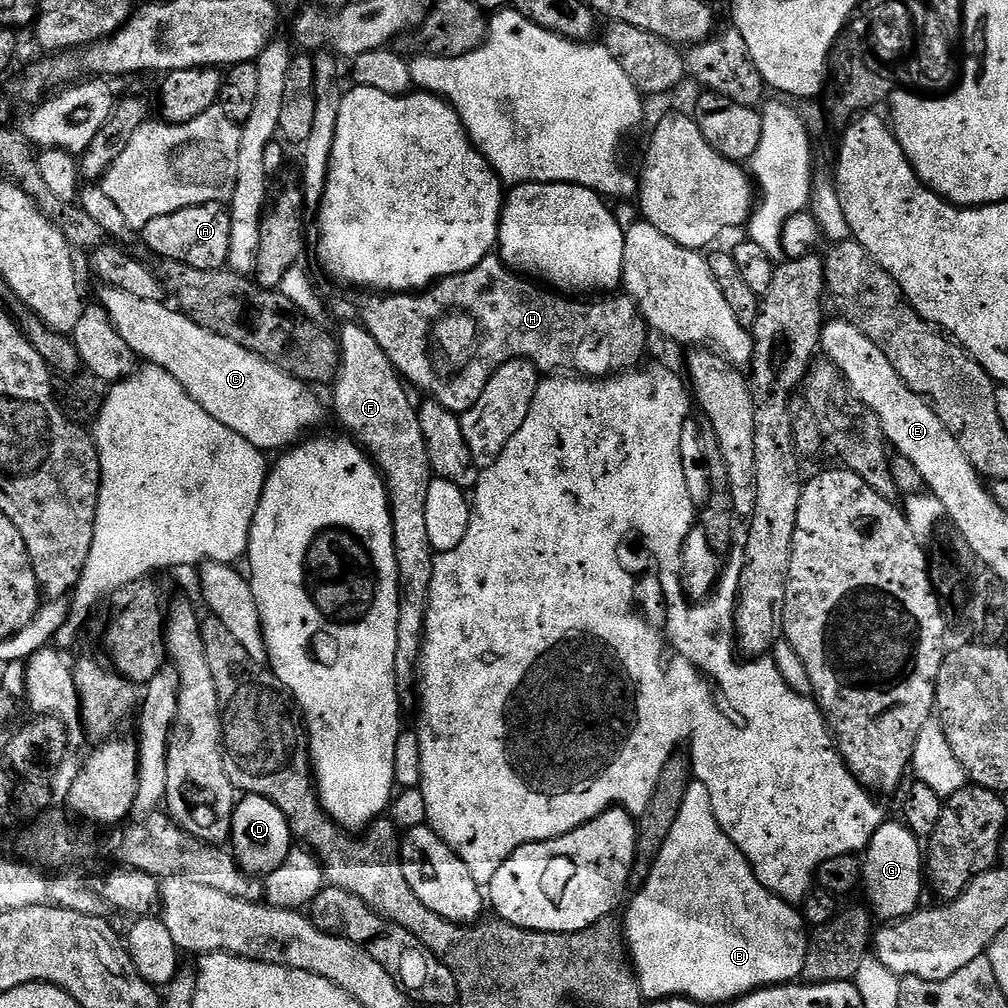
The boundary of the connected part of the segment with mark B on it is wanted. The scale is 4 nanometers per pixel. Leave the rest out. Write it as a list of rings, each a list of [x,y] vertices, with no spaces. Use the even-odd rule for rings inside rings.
[[[699,782],[689,783],[686,790],[686,798],[682,798],[682,810],[678,810],[678,818],[674,818],[674,827],[670,829],[670,838],[662,846],[658,858],[652,867],[650,878],[646,886],[642,886],[632,900],[632,905],[628,908],[628,913],[622,916],[622,935],[626,941],[628,955],[632,961],[632,967],[636,969],[636,977],[640,983],[640,993],[644,995],[645,1001],[655,1002],[669,998],[683,998],[694,1000],[697,1005],[704,1004],[724,1004],[731,1005],[732,1001],[739,1000],[741,996],[748,995],[749,992],[757,992],[759,988],[771,988],[773,984],[791,984],[799,981],[803,974],[803,967],[806,966],[806,956],[808,941],[810,937],[809,929],[804,923],[803,915],[796,912],[789,901],[775,896],[754,874],[754,870],[748,865],[748,860],[730,842],[730,838],[722,830],[718,818],[712,813],[712,803],[710,802],[710,790],[705,784]]]

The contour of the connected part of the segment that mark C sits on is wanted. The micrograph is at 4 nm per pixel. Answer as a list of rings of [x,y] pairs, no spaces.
[[[107,286],[99,290],[98,304],[108,312],[130,350],[141,361],[154,363],[178,378],[186,394],[190,394],[210,418],[222,422],[222,426],[230,426],[234,434],[242,434],[246,442],[261,452],[287,450],[308,434],[303,432],[323,422],[324,408],[309,385],[238,346],[238,342],[230,342],[230,338],[222,338],[198,326],[175,307],[167,308],[167,303],[134,298],[134,294]]]

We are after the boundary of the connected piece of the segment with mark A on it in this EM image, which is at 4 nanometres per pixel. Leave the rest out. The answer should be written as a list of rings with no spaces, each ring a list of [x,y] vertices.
[[[223,203],[199,204],[154,218],[142,229],[142,236],[145,246],[160,260],[182,262],[194,270],[218,270],[228,263],[231,225],[231,211]]]

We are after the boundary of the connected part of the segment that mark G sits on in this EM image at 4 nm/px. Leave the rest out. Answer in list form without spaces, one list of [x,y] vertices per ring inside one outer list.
[[[885,822],[868,844],[862,856],[862,888],[868,891],[867,907],[880,922],[895,922],[921,907],[922,844],[903,822]]]

